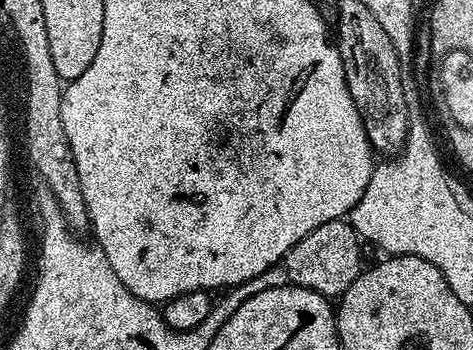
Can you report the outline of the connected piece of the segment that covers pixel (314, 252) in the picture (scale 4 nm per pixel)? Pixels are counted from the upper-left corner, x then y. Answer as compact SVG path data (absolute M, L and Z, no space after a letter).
M338 218L332 222L321 224L321 228L313 228L309 236L297 240L293 248L283 257L282 267L287 274L290 285L309 288L318 294L324 294L328 300L338 299L340 294L357 280L364 269L365 261L359 255L361 239L352 228L350 221Z

